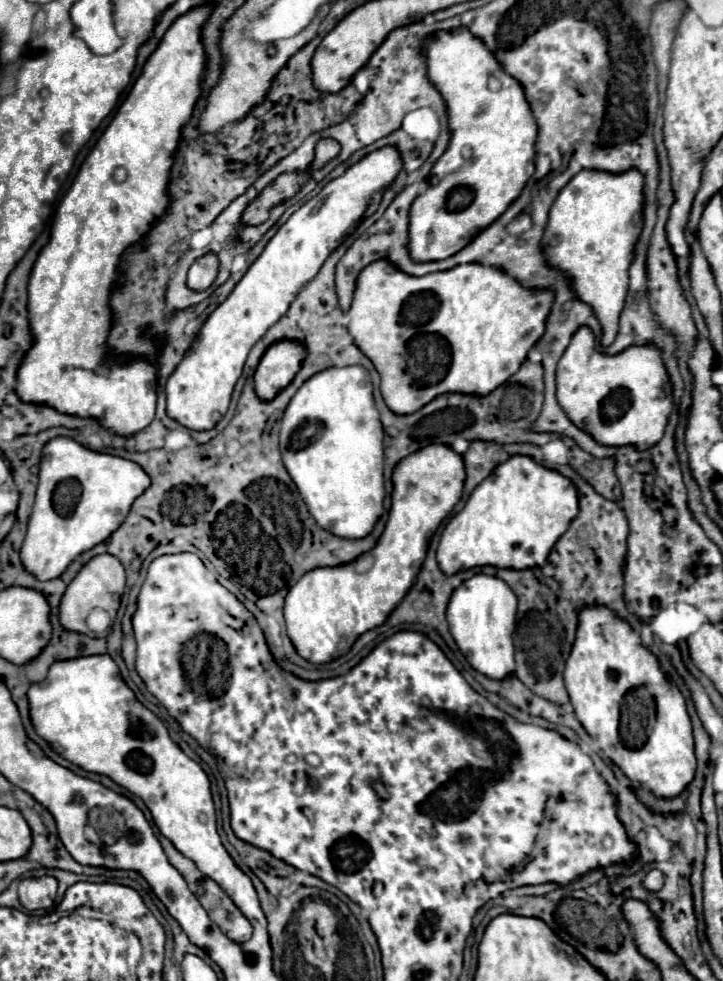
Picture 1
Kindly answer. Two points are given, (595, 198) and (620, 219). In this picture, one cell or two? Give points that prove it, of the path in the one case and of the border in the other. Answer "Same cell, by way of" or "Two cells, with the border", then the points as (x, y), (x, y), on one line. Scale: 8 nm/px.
Same cell, by way of (607, 211)

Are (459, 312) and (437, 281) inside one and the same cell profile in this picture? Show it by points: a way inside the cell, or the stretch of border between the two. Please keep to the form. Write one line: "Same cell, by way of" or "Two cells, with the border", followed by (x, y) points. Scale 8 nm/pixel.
Same cell, by way of (455, 294)

